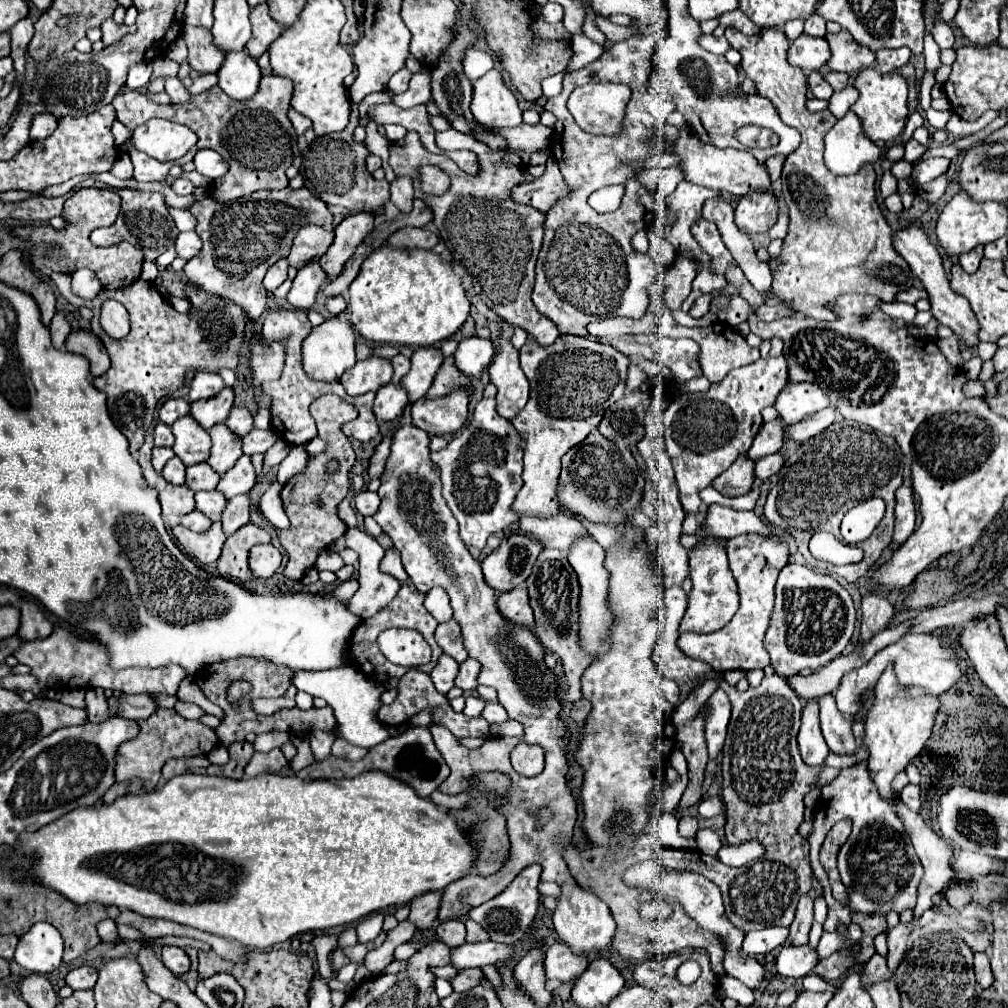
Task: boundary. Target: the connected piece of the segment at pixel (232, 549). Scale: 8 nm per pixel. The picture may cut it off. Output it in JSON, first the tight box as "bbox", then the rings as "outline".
{"bbox":[217,524,273,584],"outline":[[[245,524],[223,544],[221,558],[217,560],[217,572],[239,584],[251,584],[257,580],[249,568],[249,550],[255,544],[269,544],[273,540],[271,530]]]}

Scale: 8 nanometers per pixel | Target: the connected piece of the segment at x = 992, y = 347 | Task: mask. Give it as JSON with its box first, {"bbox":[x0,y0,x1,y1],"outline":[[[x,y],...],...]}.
{"bbox":[977,342,997,361],"outline":[[[979,342],[977,345],[977,354],[984,361],[991,360],[997,349],[997,343]]]}

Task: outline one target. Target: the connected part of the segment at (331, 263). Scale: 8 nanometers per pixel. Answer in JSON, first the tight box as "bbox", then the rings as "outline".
{"bbox":[319,212,375,278],"outline":[[[357,212],[349,214],[335,228],[335,240],[329,246],[327,254],[319,260],[321,268],[329,274],[329,278],[335,278],[341,272],[345,260],[355,252],[355,246],[359,246],[361,240],[373,230],[373,220],[375,216],[371,212]]]}

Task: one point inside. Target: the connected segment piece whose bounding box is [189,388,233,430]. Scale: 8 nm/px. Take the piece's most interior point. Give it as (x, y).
(209, 412)

